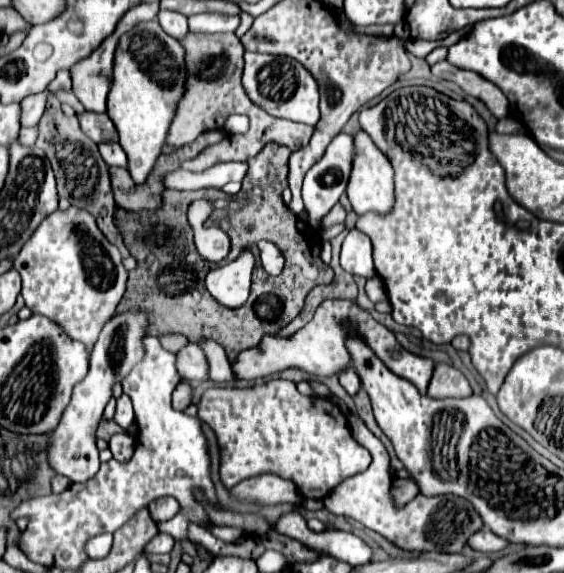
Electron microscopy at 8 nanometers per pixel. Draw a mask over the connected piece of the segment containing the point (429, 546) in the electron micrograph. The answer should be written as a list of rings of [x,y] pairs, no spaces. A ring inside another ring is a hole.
[[[351,413],[349,415],[349,427],[353,437],[373,455],[373,461],[367,471],[357,473],[353,477],[347,477],[341,481],[325,499],[325,507],[335,513],[349,519],[359,521],[367,529],[377,531],[385,539],[389,539],[395,547],[405,551],[443,551],[443,553],[461,553],[467,545],[467,539],[483,529],[483,519],[475,511],[475,507],[457,495],[435,495],[425,497],[417,495],[407,507],[395,509],[390,501],[390,489],[392,478],[389,473],[389,454],[383,447],[383,443],[363,425],[363,421]],[[435,513],[435,521],[433,521]],[[433,521],[433,525],[429,525]]]

